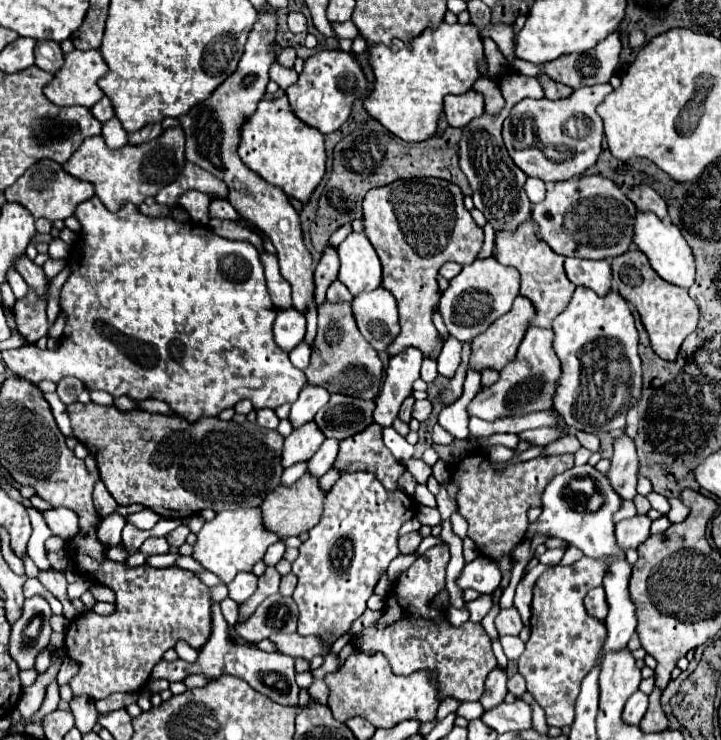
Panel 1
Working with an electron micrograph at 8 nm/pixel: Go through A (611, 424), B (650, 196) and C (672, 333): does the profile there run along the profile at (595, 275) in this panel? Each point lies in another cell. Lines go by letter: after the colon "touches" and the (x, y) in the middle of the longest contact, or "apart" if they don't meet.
A: touches (593, 290)
B: apart
C: touches (611, 274)

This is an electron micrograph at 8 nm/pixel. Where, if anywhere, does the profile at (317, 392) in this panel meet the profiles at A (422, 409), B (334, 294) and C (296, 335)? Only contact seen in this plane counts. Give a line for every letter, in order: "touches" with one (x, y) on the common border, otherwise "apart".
A: apart
B: apart
C: apart

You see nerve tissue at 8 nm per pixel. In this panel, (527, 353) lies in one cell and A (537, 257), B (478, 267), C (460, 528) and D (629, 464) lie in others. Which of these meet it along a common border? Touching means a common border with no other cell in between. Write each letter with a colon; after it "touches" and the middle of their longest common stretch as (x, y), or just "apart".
A: touches (540, 326)
B: apart
C: apart
D: apart

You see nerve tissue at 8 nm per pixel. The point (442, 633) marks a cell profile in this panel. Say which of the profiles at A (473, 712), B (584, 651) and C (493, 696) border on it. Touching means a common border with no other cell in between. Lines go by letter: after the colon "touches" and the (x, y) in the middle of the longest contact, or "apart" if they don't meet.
A: touches (470, 700)
B: apart
C: touches (484, 681)

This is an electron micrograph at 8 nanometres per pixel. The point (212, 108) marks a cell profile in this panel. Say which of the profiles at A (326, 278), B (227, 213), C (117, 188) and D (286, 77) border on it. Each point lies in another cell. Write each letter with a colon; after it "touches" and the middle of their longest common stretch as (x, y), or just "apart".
A: touches (313, 283)
B: touches (234, 208)
C: touches (185, 141)
D: touches (269, 67)

